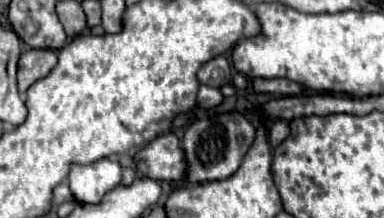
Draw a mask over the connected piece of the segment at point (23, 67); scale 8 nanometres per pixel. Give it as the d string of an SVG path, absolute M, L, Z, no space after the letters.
M29 49L19 59L17 81L19 93L23 95L29 85L33 85L39 77L45 77L57 63L57 53L51 49Z

